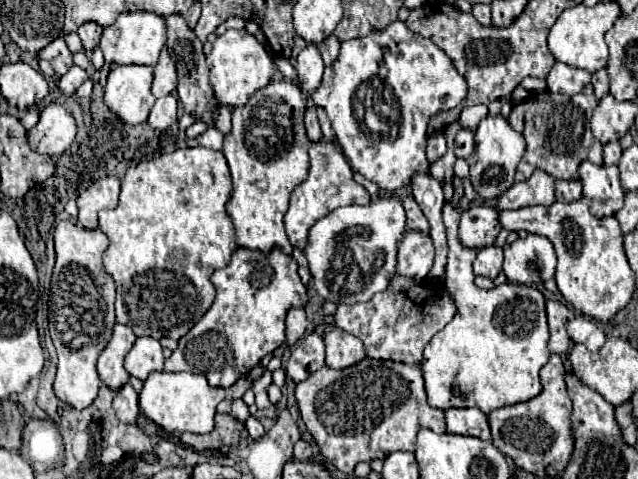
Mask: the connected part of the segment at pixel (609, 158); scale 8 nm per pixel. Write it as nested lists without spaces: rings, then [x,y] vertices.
[[[614,140],[614,142],[608,142],[606,146],[604,146],[604,164],[606,166],[612,166],[612,164],[618,164],[618,158],[620,158],[620,154],[622,154],[622,148],[620,148],[620,144]]]

